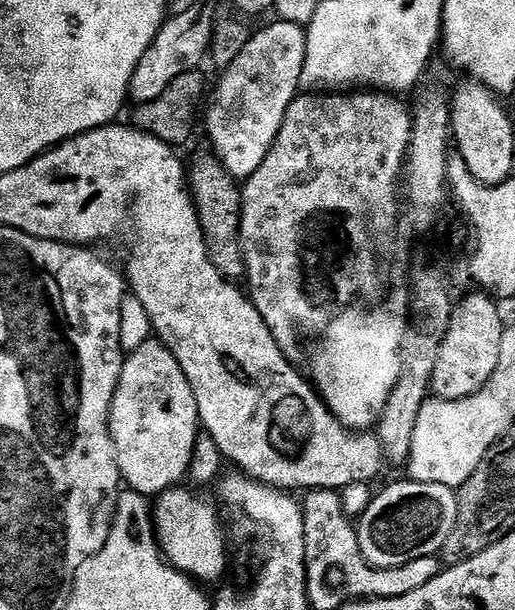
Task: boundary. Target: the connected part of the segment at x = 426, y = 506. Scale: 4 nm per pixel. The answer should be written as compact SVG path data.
M392 483L385 491L377 490L372 504L362 513L356 536L364 560L377 569L405 567L418 557L443 552L446 537L456 528L456 491L433 483Z

